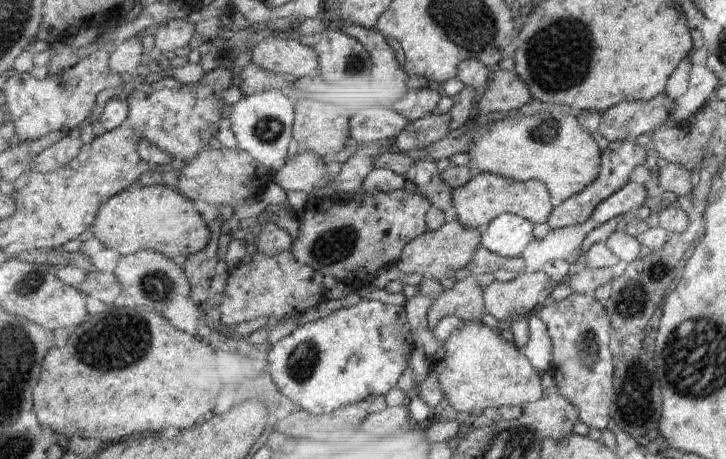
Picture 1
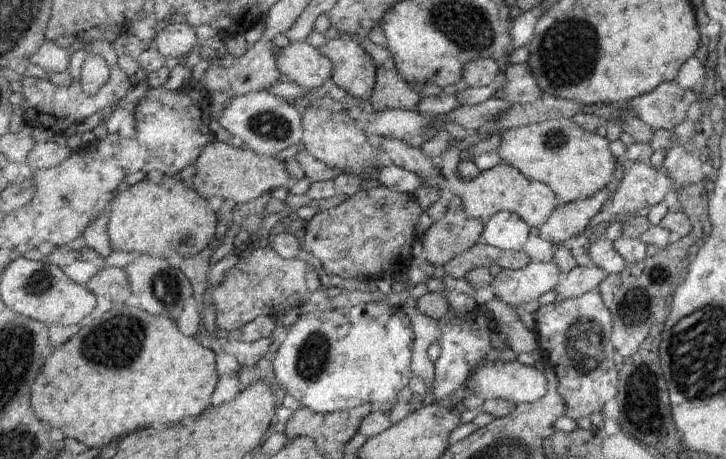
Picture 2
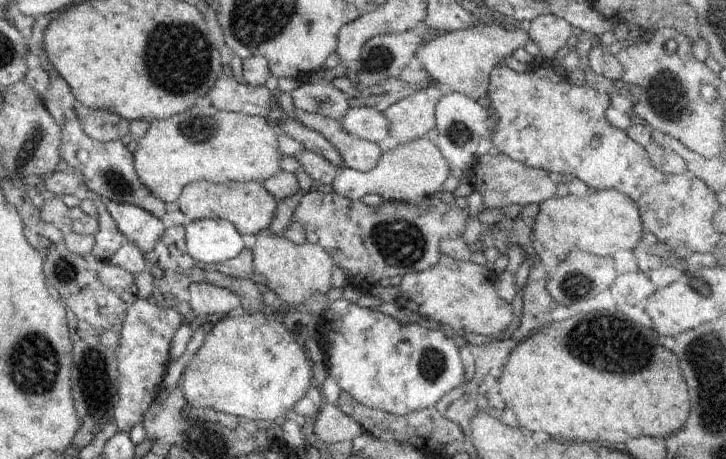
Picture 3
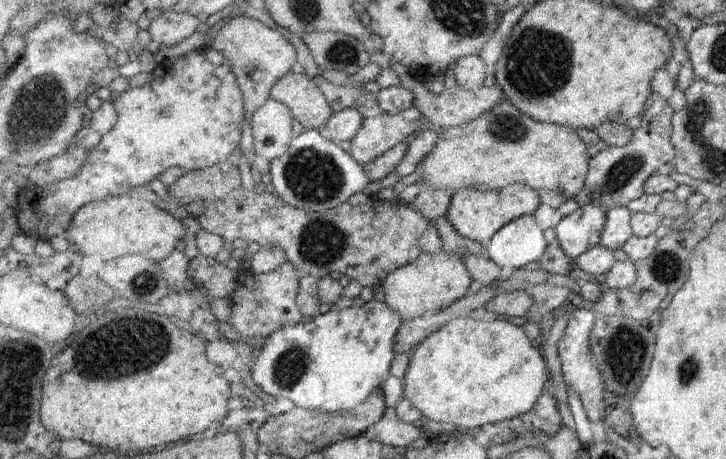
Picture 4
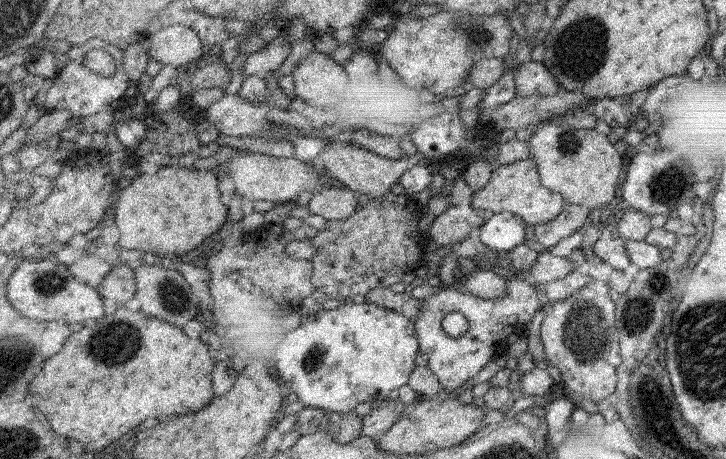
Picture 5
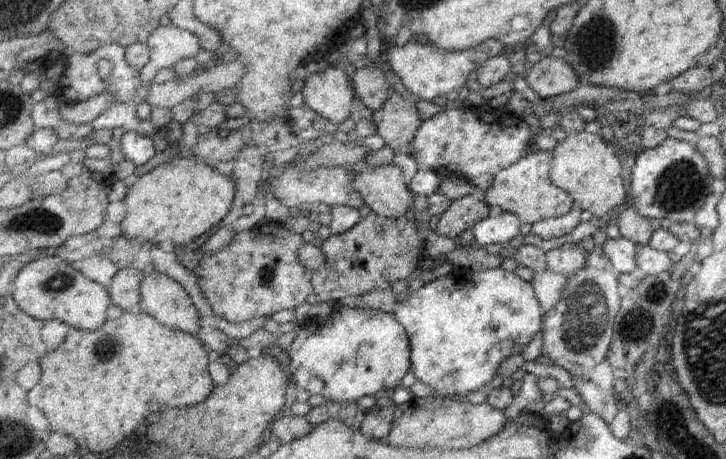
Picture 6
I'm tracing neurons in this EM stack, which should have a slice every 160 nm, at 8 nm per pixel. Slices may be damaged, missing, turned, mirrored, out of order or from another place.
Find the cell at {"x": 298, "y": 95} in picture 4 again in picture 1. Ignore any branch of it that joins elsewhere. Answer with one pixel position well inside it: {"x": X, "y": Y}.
{"x": 320, "y": 127}

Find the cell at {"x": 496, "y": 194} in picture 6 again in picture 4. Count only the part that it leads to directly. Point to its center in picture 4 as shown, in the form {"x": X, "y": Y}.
{"x": 479, "y": 214}

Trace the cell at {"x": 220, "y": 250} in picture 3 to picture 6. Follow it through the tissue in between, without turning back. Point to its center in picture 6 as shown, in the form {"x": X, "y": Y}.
{"x": 505, "y": 229}

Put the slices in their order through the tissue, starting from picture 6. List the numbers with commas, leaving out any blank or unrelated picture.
6, 5, 2, 1, 3, 4

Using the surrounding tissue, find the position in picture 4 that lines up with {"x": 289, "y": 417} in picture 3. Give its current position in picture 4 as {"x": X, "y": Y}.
{"x": 436, "y": 417}

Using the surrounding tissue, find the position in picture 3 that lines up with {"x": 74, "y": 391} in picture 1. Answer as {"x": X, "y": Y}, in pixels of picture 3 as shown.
{"x": 651, "y": 391}

